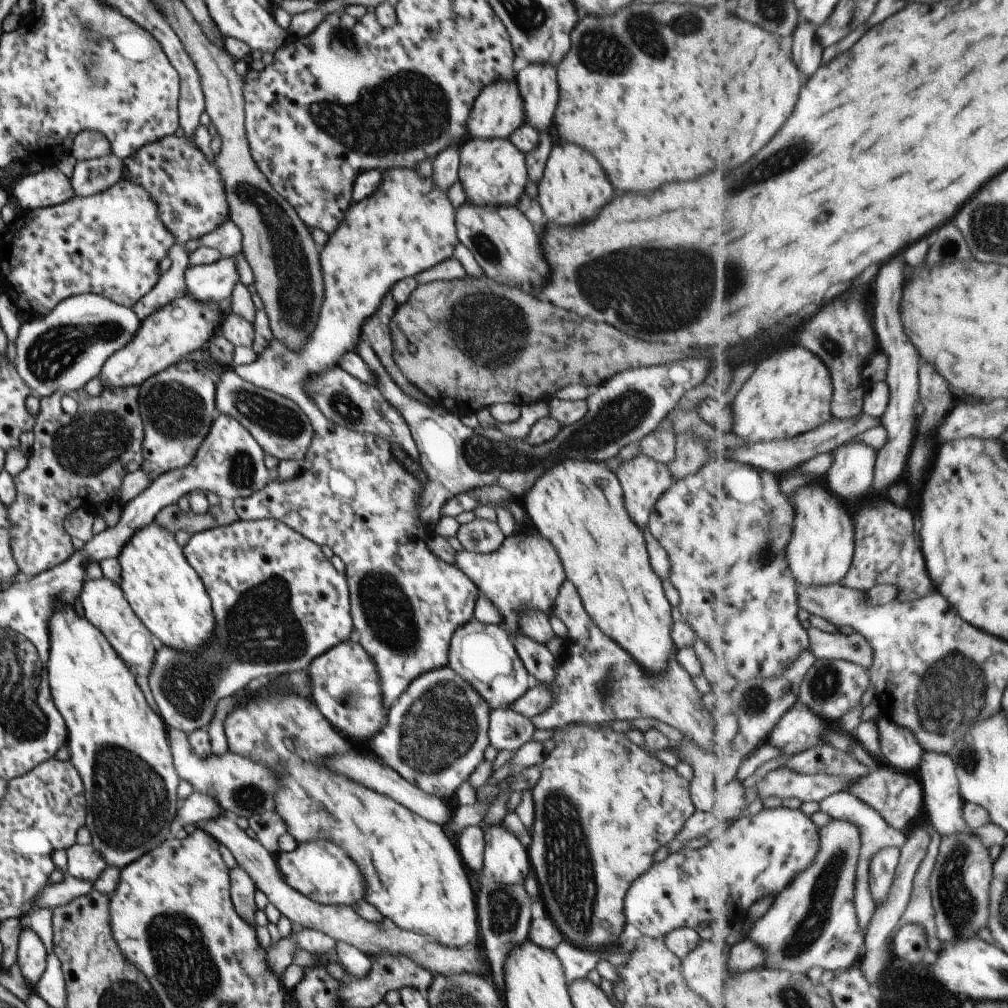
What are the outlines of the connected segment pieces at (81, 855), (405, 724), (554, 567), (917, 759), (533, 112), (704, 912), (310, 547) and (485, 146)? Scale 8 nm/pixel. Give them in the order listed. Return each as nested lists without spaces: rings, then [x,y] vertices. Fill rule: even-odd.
[[[74,843],[66,849],[66,862],[65,872],[69,876],[87,882],[95,881],[106,869],[105,860],[91,844],[82,846]]]
[[[449,665],[423,672],[407,684],[399,698],[387,712],[385,726],[369,738],[371,755],[379,754],[381,763],[395,770],[403,780],[419,788],[427,795],[442,799],[455,794],[457,788],[473,773],[479,762],[483,762],[483,750],[490,744],[487,738],[489,706],[485,700],[459,678]]]
[[[531,525],[504,537],[495,552],[479,554],[467,552],[465,548],[455,551],[453,566],[471,580],[477,587],[478,594],[483,594],[499,610],[503,618],[501,626],[510,639],[520,632],[517,614],[521,610],[535,610],[551,616],[554,598],[565,580],[557,552]]]
[[[882,714],[876,722],[881,734],[881,752],[886,764],[904,773],[918,775],[925,754],[923,746],[913,732],[891,722]]]
[[[527,64],[515,73],[515,86],[523,103],[524,122],[537,132],[547,131],[558,97],[555,68],[551,64]]]
[[[785,805],[774,809],[765,806],[759,814],[748,813],[724,824],[713,838],[699,844],[696,849],[679,848],[674,854],[654,862],[630,885],[624,898],[626,923],[652,939],[663,939],[668,932],[683,927],[699,930],[701,924],[707,924],[712,931],[735,932],[739,920],[747,915],[753,902],[766,894],[780,895],[800,872],[814,865],[820,849],[820,830],[802,809]]]
[[[238,518],[235,522],[227,524],[227,526],[208,528],[190,535],[189,540],[182,547],[183,558],[191,566],[191,570],[199,576],[199,580],[206,588],[211,602],[211,612],[215,616],[215,628],[213,628],[213,640],[205,648],[199,648],[196,655],[192,655],[191,652],[185,654],[185,652],[179,652],[179,650],[173,650],[173,648],[163,645],[159,650],[155,651],[153,666],[151,666],[151,670],[148,670],[149,689],[151,689],[151,696],[155,701],[155,706],[157,706],[157,712],[159,712],[159,716],[161,716],[160,718],[167,728],[175,728],[175,730],[184,732],[186,735],[193,732],[193,730],[205,728],[209,724],[209,720],[213,718],[217,702],[223,697],[227,698],[227,696],[241,693],[239,690],[245,688],[251,682],[251,676],[253,678],[259,678],[259,676],[276,678],[279,674],[285,674],[285,672],[291,672],[291,670],[304,670],[307,672],[309,663],[314,658],[317,658],[323,652],[327,652],[329,648],[333,648],[336,644],[354,638],[346,579],[333,568],[329,563],[329,559],[321,553],[319,547],[318,544],[303,538],[301,534],[291,530],[282,522],[273,519],[246,521]]]
[[[465,140],[458,147],[458,181],[465,201],[477,206],[515,206],[524,194],[527,171],[524,154],[507,140]]]

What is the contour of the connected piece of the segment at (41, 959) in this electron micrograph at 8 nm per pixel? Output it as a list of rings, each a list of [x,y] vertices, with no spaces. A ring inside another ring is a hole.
[[[23,926],[15,958],[25,984],[33,990],[44,972],[46,951],[37,935]]]

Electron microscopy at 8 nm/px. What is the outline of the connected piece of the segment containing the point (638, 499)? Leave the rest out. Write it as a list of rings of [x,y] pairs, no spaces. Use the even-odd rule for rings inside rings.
[[[641,453],[635,456],[635,458],[627,460],[627,462],[621,462],[614,473],[621,487],[623,508],[625,508],[629,520],[639,528],[639,532],[643,532],[643,530],[646,529],[651,508],[653,508],[655,502],[673,486],[673,478],[671,478],[671,474],[667,472],[664,463],[655,462],[655,460],[643,456]]]

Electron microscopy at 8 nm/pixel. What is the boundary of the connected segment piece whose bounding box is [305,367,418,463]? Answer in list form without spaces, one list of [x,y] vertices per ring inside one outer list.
[[[331,368],[321,374],[313,374],[305,384],[305,394],[311,396],[311,402],[321,410],[321,414],[337,426],[347,430],[370,433],[385,440],[390,445],[400,446],[401,450],[418,463],[418,452],[411,438],[410,430],[395,406],[383,398],[381,390],[371,384],[363,384],[357,378],[347,374],[342,368]]]

